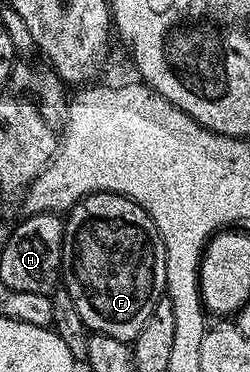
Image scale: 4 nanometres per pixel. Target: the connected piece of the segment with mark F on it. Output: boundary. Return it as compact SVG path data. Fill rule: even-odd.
M109 191L85 195L66 212L60 266L63 290L70 293L74 306L78 308L78 317L82 317L89 332L125 341L135 340L168 286L166 249L154 221L142 205L130 201L125 195Z

